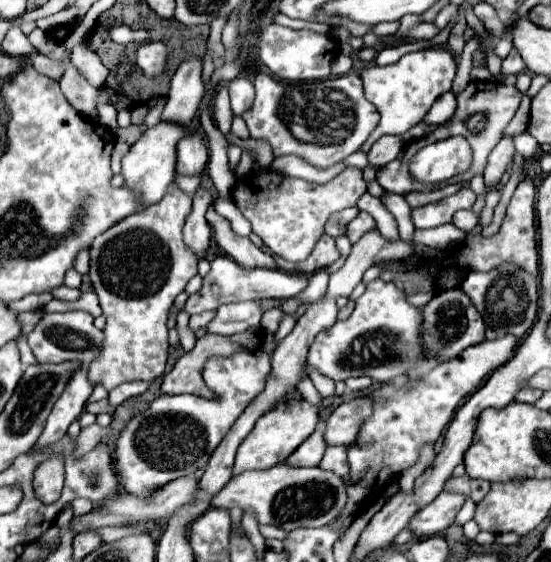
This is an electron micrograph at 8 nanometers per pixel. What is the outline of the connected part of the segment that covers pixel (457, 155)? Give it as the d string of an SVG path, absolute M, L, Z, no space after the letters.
M453 136L447 140L433 142L433 144L425 146L423 150L419 150L411 162L411 176L417 180L423 180L423 182L445 182L451 176L463 174L465 170L469 170L469 164L471 164L469 142L463 136Z

